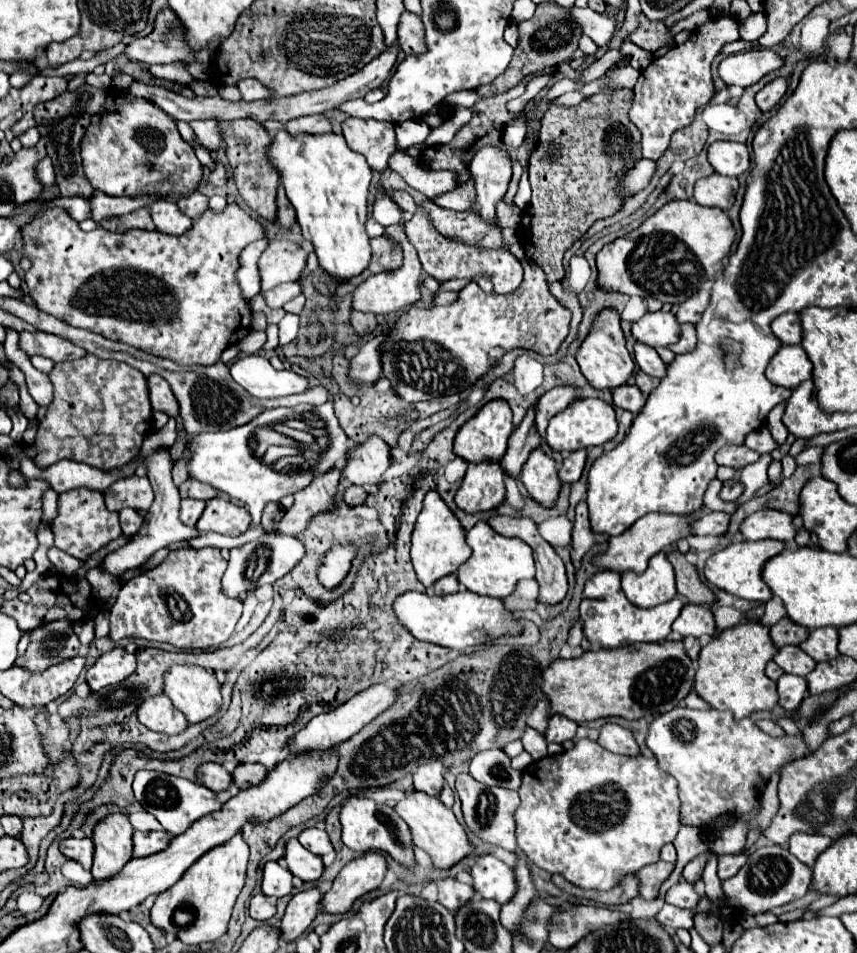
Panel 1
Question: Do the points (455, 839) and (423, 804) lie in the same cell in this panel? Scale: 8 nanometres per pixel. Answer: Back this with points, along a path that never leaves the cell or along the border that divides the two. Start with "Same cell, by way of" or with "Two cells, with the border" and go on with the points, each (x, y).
Same cell, by way of (435, 821)

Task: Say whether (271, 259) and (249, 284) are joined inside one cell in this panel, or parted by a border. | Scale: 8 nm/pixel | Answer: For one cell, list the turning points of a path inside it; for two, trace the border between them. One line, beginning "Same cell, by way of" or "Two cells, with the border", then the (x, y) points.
Two cells, with the border (260, 294), (261, 284), (260, 275), (258, 274), (257, 263), (259, 257), (262, 255), (262, 252), (267, 248), (269, 242)

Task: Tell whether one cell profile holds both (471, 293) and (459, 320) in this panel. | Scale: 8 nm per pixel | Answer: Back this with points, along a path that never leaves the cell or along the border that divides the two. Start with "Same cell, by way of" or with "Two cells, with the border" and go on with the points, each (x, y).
Same cell, by way of (468, 301)

